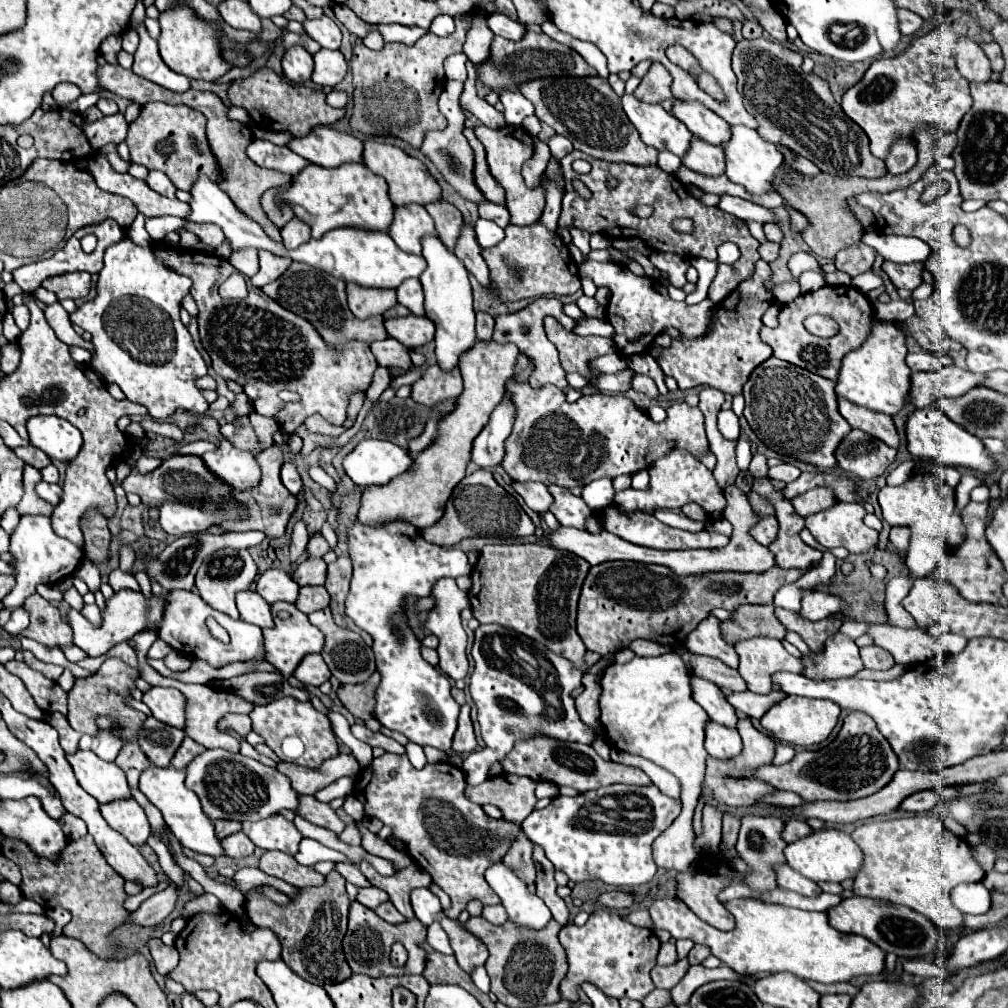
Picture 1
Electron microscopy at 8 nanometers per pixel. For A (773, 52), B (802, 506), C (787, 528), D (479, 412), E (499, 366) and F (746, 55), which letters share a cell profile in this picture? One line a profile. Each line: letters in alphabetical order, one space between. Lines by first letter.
A F
B
C
D E

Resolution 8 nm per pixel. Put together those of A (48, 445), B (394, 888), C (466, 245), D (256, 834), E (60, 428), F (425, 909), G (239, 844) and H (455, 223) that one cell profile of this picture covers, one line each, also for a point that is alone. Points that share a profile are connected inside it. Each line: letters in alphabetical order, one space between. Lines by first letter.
A E
B
C
D
F
G
H

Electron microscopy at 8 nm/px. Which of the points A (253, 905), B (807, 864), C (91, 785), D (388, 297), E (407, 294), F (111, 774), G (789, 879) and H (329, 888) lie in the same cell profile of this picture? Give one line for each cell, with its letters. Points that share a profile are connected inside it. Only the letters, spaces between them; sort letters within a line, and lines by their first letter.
A H
B
C F
D
E
G

